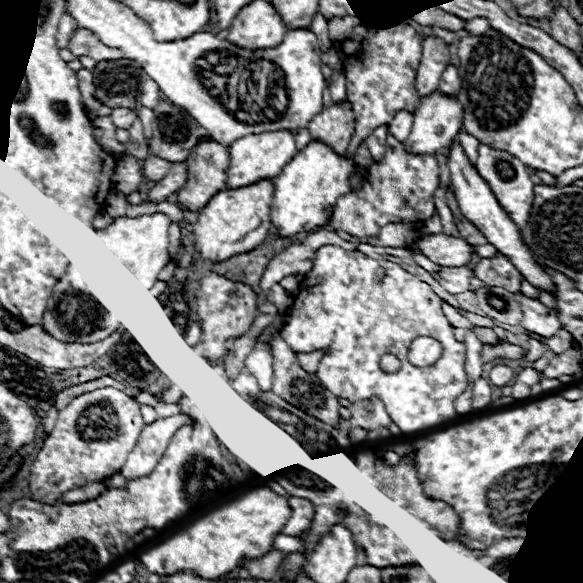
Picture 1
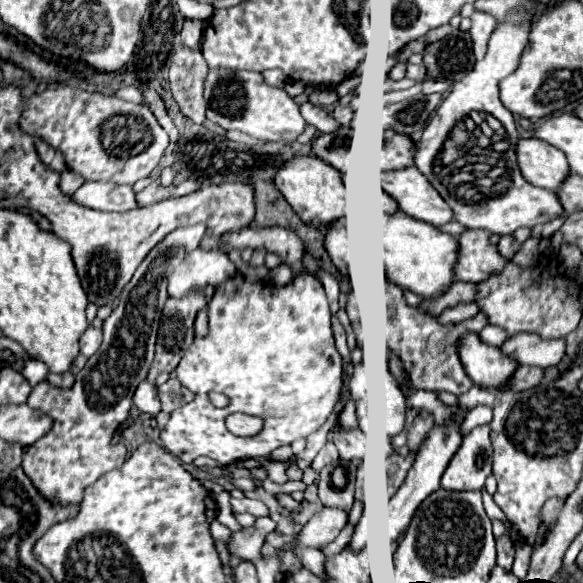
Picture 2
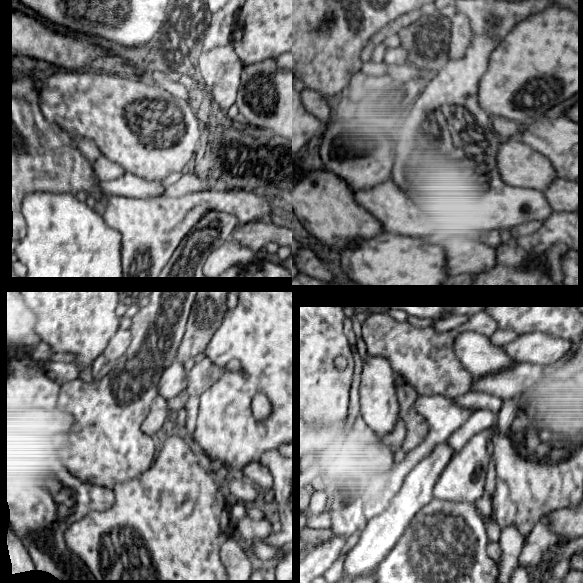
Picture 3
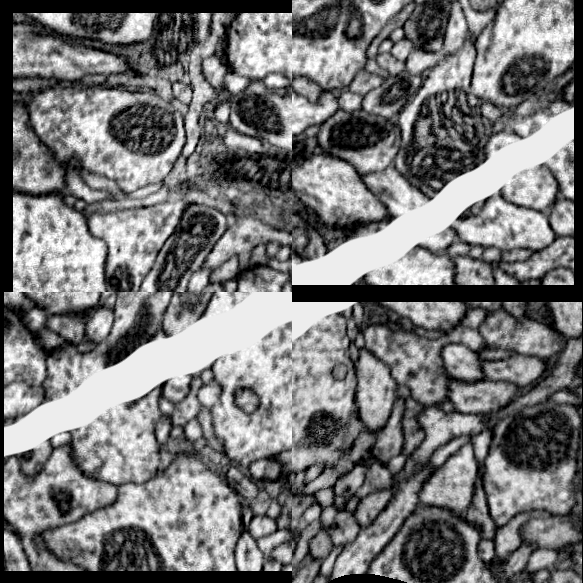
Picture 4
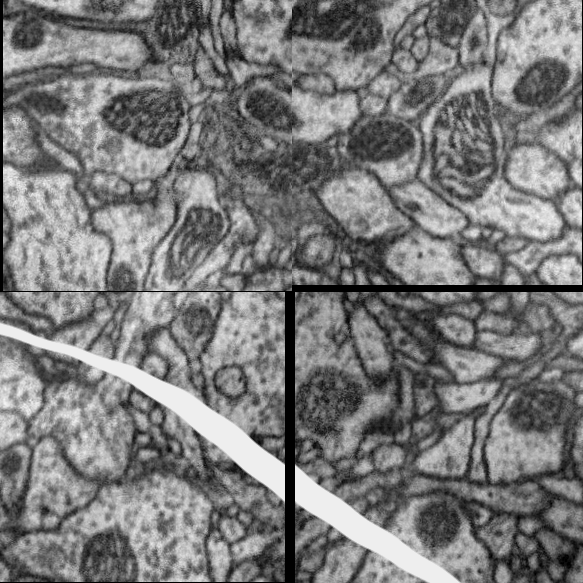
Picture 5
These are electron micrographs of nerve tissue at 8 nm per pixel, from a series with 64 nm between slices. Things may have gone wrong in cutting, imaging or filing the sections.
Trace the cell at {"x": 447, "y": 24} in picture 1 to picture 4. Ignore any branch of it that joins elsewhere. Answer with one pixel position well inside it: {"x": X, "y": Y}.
{"x": 576, "y": 313}

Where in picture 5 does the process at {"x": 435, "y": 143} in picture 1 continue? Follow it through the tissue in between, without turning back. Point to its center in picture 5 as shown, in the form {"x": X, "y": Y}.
{"x": 460, "y": 331}

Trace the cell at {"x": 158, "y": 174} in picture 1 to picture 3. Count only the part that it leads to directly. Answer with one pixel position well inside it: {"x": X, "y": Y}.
{"x": 346, "y": 110}

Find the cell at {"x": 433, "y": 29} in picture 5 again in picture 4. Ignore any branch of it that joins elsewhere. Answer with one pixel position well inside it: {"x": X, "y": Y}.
{"x": 426, "y": 31}

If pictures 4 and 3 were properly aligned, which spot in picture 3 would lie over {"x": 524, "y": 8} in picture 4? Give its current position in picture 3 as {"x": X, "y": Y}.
{"x": 536, "y": 35}

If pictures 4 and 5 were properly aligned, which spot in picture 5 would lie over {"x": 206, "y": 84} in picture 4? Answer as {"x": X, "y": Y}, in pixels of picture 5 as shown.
{"x": 210, "y": 71}

